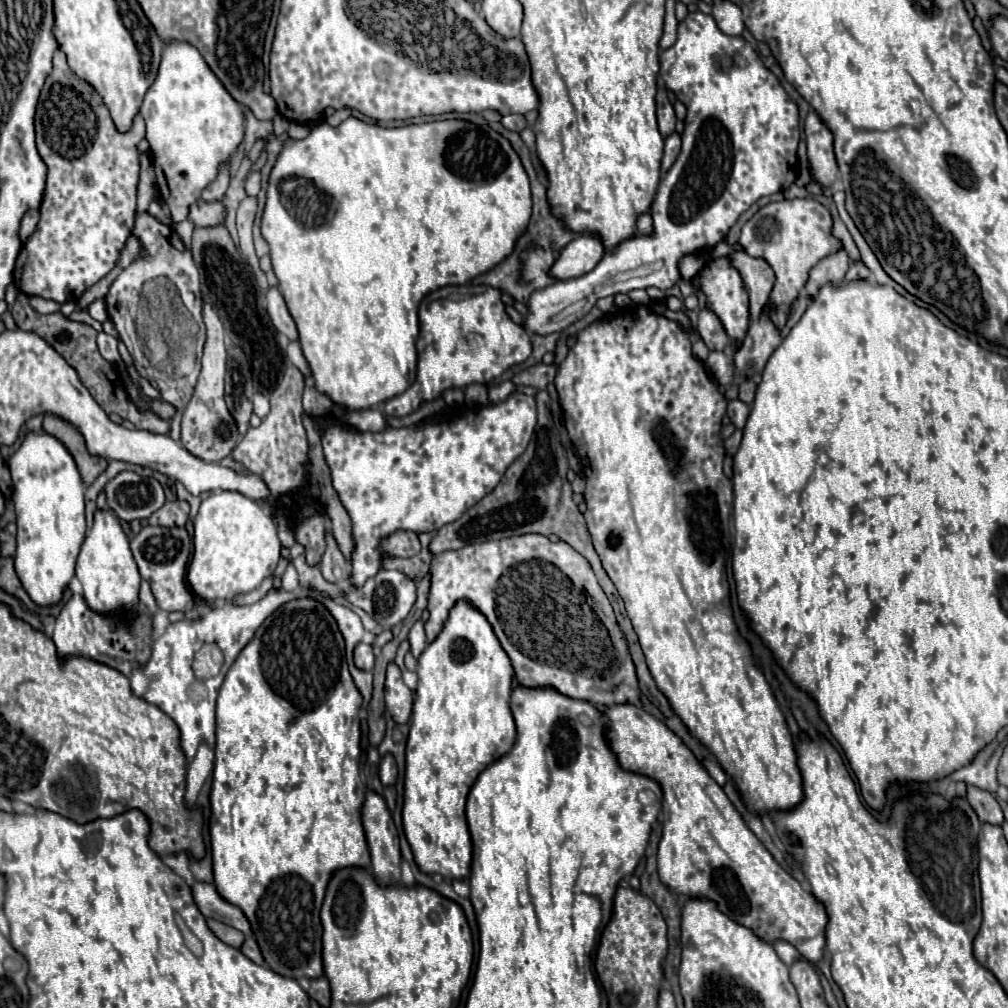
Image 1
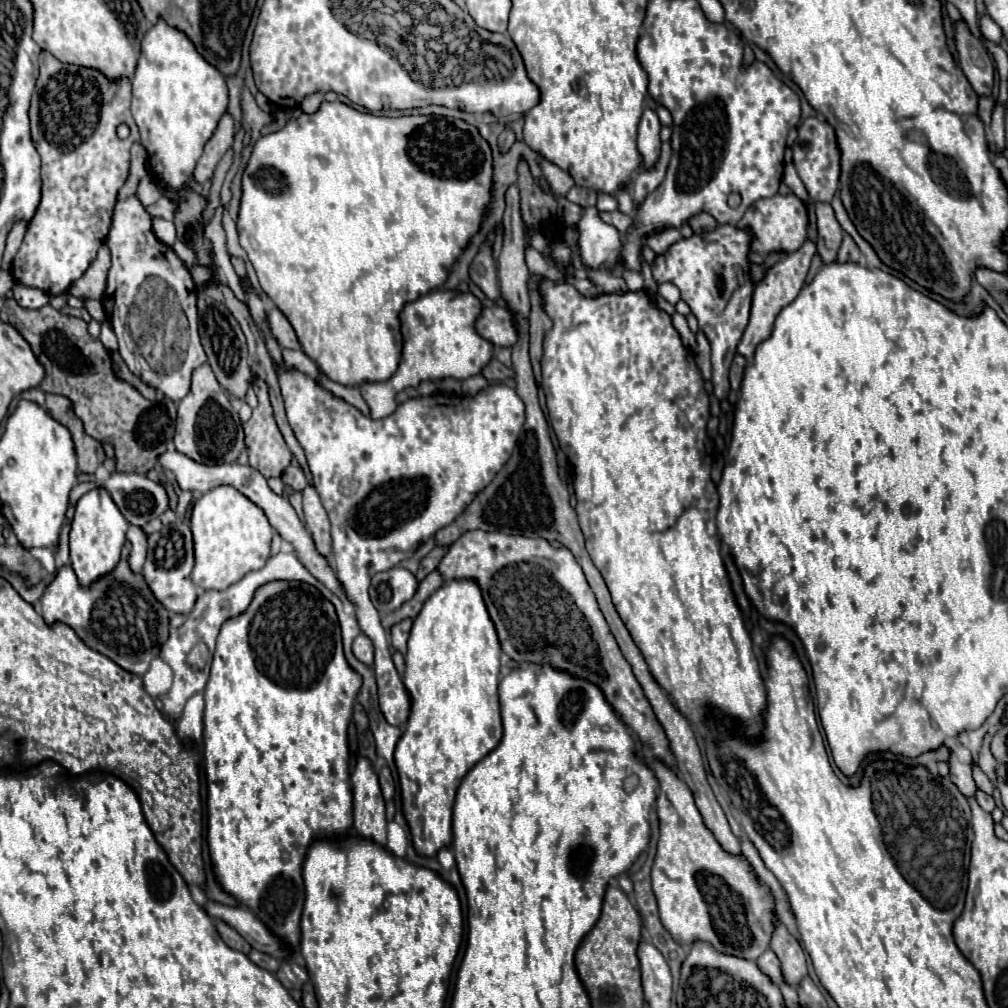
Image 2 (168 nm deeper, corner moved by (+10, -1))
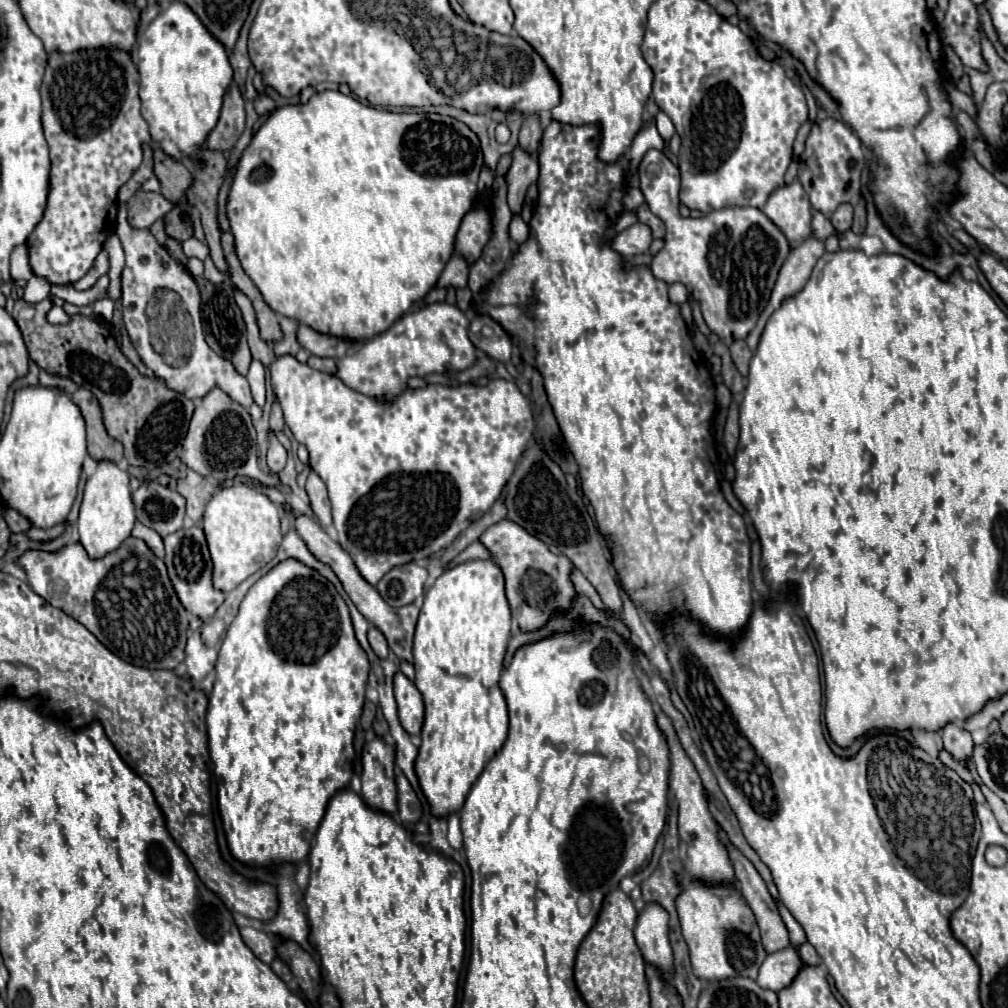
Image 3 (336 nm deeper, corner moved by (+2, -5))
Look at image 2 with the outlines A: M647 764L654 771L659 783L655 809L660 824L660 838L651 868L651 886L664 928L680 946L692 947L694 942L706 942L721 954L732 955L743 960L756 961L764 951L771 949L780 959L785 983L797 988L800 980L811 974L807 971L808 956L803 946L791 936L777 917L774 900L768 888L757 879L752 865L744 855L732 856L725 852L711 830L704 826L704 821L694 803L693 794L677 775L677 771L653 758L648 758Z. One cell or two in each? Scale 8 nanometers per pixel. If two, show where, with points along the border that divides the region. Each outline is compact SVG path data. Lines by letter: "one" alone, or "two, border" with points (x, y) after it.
A: two, border (775, 913), (772, 919), (773, 929), (769, 940), (769, 948)

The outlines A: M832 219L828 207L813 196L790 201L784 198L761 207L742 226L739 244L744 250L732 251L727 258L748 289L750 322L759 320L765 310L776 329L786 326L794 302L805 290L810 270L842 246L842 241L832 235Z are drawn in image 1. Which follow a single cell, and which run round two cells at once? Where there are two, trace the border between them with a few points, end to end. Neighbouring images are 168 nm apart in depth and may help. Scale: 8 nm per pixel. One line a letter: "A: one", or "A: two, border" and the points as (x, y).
A: two, border (743, 251), (751, 256), (761, 258), (773, 271), (774, 281), (765, 302), (765, 309)

